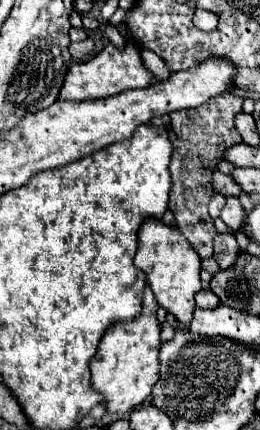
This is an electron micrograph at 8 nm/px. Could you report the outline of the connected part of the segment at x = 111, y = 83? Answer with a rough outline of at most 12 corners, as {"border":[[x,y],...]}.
{"border":[[108,45],[68,69],[58,101],[86,101],[148,85],[140,49]]}

